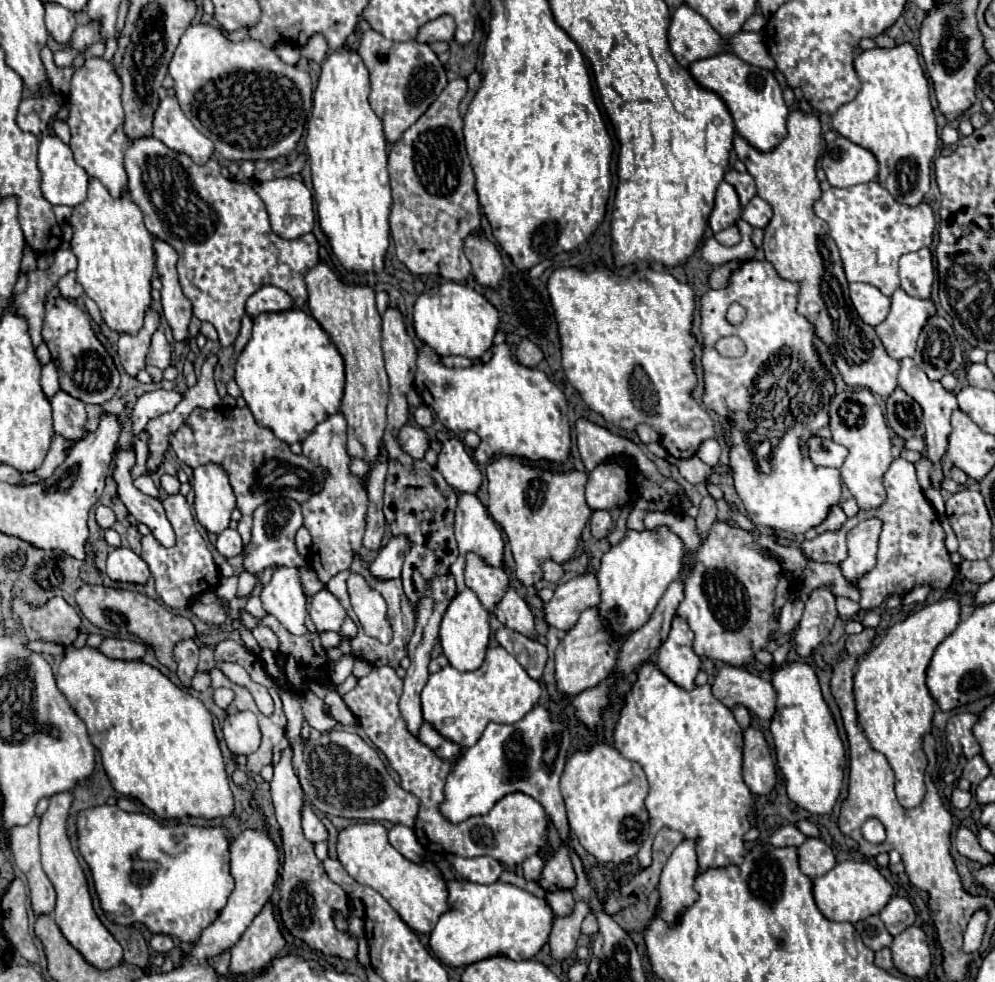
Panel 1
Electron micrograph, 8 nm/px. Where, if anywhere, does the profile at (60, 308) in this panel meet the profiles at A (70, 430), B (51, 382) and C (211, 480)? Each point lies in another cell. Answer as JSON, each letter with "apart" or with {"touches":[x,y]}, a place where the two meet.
{"A":{"touches":[71,396]},"B":{"touches":[57,373]},"C":"apart"}

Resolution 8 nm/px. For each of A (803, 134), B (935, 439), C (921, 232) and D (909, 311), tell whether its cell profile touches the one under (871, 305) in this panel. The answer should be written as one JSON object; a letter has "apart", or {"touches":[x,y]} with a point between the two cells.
{"A":{"touches":[855,308]},"B":"apart","C":{"touches":[872,285]},"D":{"touches":[887,314]}}

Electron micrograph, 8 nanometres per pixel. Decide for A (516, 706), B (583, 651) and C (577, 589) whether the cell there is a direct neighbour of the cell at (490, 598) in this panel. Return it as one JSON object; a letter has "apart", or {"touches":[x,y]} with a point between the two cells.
{"A":"apart","B":"apart","C":"apart"}

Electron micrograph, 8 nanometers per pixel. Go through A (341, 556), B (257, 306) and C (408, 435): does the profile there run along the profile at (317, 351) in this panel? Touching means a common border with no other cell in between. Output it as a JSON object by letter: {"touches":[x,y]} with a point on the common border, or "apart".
{"A":{"touches":[317,424]},"B":{"touches":[271,312]},"C":"apart"}

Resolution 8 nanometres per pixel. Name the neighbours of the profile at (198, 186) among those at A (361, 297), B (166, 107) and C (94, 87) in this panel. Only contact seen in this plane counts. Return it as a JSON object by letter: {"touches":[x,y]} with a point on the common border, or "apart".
{"A":{"touches":[305,281]},"B":{"touches":[181,152]},"C":{"touches":[124,167]}}

